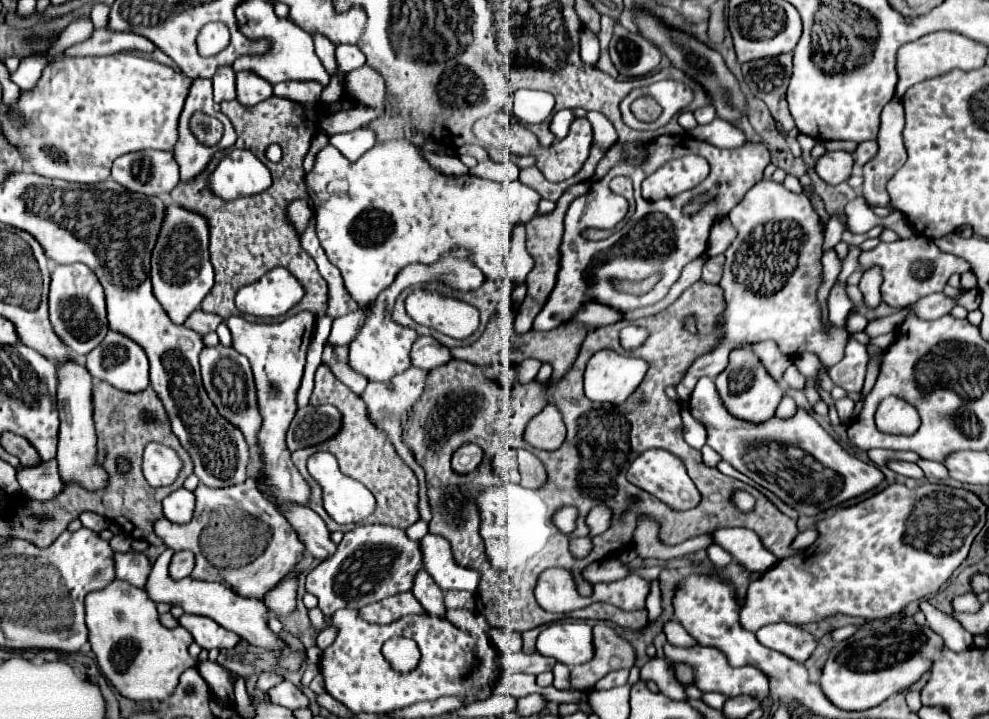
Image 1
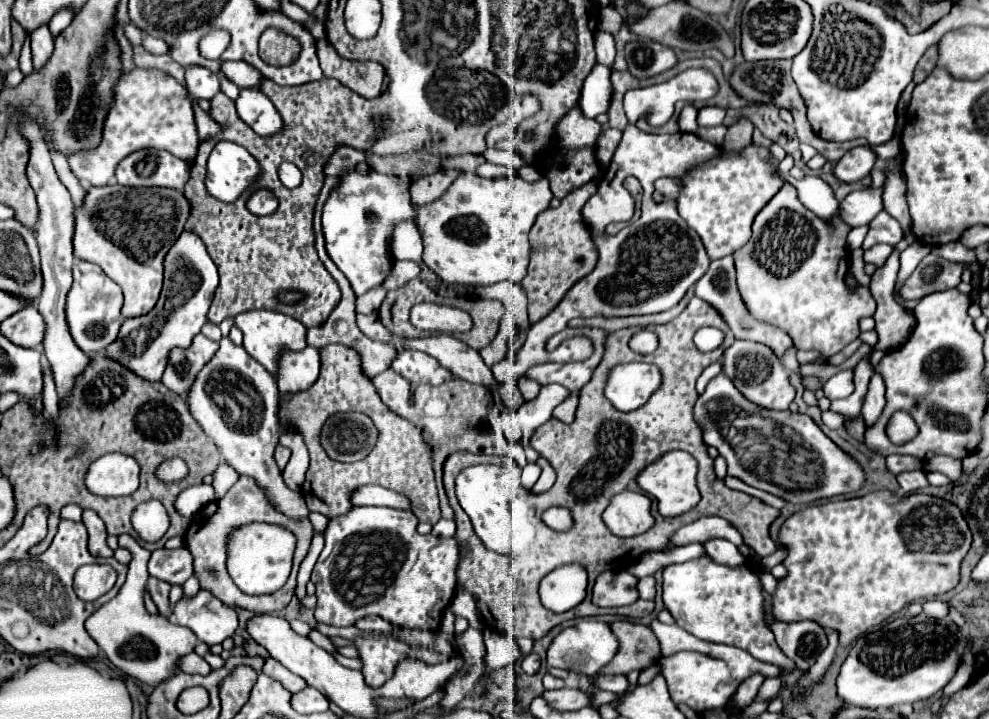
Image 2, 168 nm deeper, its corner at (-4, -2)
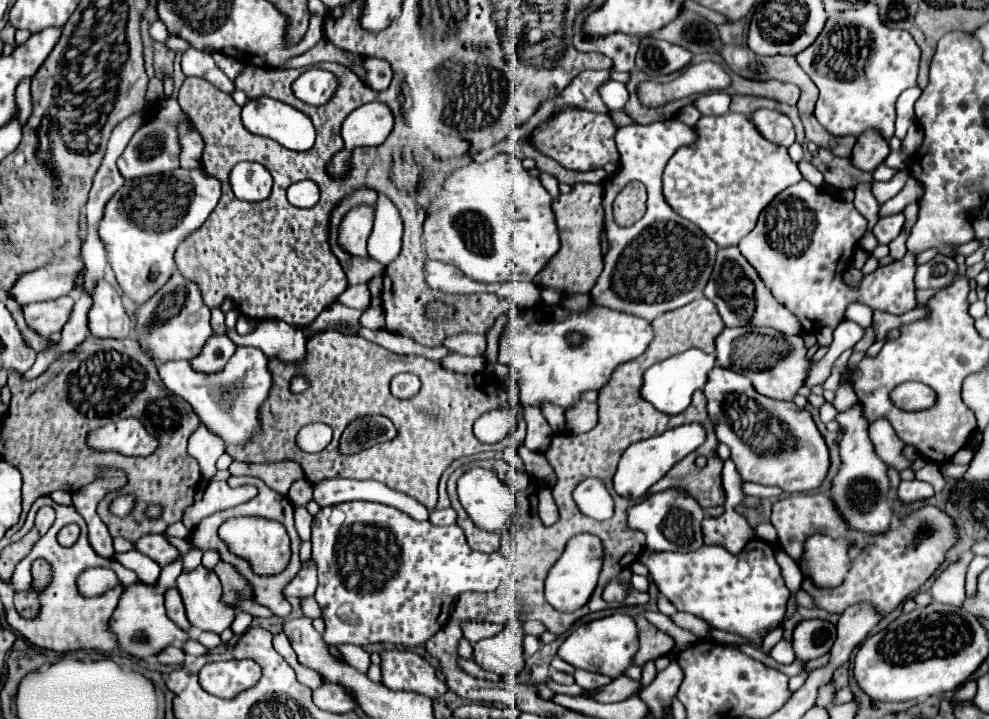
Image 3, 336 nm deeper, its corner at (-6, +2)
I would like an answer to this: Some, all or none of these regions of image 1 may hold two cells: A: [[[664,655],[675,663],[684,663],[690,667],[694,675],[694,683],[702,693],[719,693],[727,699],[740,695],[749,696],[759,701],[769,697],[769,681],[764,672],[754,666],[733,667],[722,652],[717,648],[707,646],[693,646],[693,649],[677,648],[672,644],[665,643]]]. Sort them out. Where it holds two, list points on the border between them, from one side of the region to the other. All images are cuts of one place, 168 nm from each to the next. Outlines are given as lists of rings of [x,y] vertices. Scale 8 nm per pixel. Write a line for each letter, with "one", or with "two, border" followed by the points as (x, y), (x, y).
A: one

